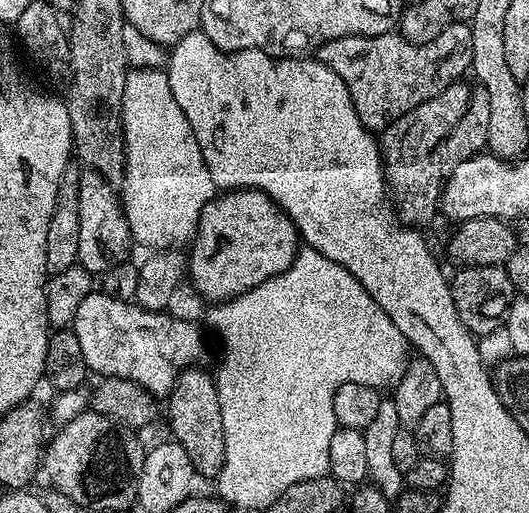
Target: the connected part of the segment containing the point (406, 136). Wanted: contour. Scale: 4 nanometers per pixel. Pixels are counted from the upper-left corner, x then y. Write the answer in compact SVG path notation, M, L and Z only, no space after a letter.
M467 82L445 86L445 90L437 94L437 98L421 102L421 106L409 110L409 114L397 118L390 126L382 129L381 151L385 180L397 201L397 211L404 225L423 230L426 229L426 224L434 222L435 215L440 215L445 168L443 172L439 156L441 157L443 143L447 141L457 122L461 122L461 114L469 110L471 90L472 85Z

